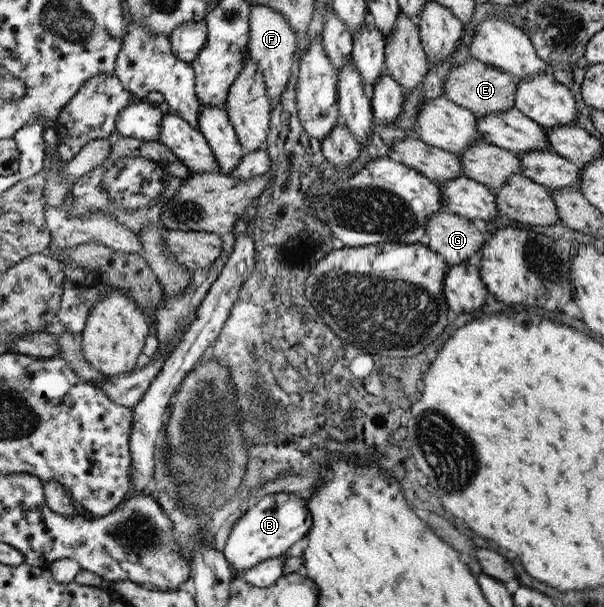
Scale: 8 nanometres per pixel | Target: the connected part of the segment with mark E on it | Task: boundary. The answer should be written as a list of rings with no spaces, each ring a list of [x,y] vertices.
[[[475,58],[466,59],[457,66],[447,67],[443,87],[447,99],[461,105],[461,108],[473,111],[476,117],[497,114],[515,106],[517,82],[513,80],[513,76]]]

